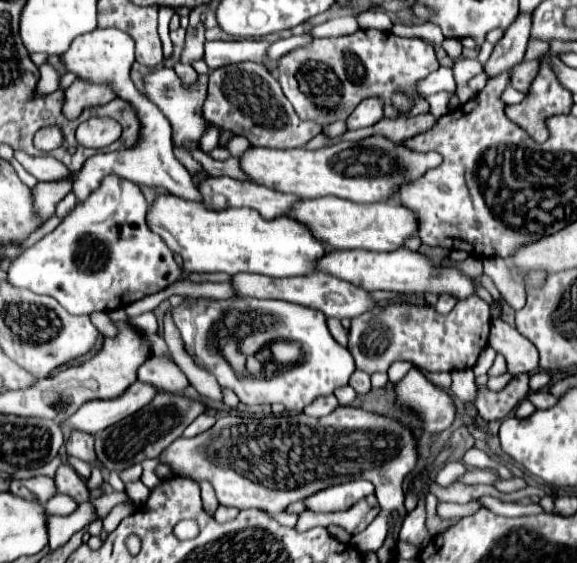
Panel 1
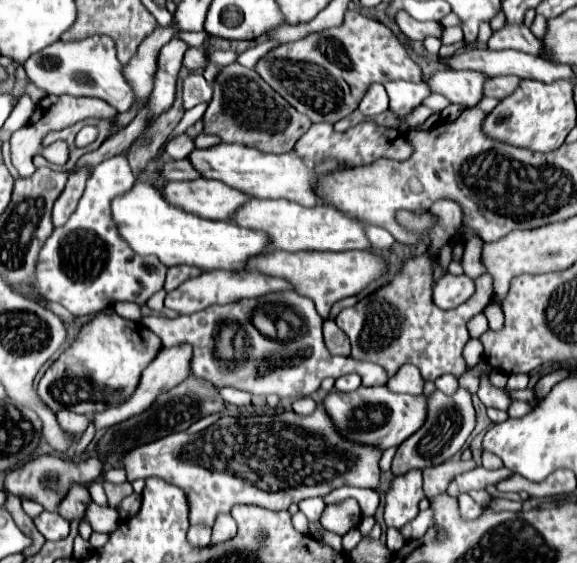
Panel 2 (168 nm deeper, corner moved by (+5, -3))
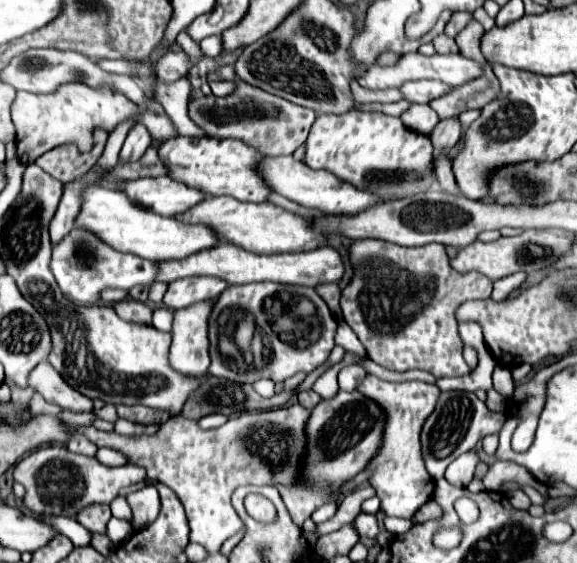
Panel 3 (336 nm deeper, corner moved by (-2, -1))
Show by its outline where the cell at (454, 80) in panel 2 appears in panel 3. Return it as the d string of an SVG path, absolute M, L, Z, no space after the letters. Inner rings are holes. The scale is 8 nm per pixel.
M421 79L421 81L411 81L401 87L405 99L413 103L431 103L433 99L439 99L451 91L455 91L453 85L447 85L443 81L431 81L431 79Z

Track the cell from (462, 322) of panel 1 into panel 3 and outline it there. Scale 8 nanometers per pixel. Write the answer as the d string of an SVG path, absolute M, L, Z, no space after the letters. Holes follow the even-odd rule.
M365 239L351 245L351 263L355 265L355 277L341 295L343 319L361 339L367 349L367 357L377 365L391 371L423 369L435 377L461 377L469 375L473 369L463 359L463 339L457 327L457 309L465 301L489 299L493 291L493 281L479 273L459 275L453 271L447 251L439 243L429 243L423 247L401 247L395 243Z

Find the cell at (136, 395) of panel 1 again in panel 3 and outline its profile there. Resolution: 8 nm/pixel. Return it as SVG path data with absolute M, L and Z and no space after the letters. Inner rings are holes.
M215 301L175 311L169 365L183 377L203 377L209 367L207 317Z

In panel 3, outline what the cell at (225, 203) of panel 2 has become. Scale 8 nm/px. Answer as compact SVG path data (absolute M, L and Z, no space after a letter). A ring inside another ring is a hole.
M155 177L155 179L135 179L123 183L119 189L127 191L131 199L139 199L145 207L159 211L163 215L179 215L201 203L207 195L185 183L179 183L171 177Z

